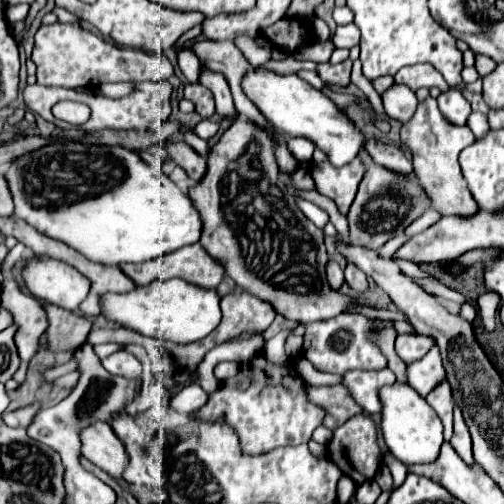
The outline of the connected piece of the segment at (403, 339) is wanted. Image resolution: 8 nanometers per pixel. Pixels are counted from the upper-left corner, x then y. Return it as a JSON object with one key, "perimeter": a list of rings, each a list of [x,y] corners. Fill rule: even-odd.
{"perimeter":[[[398,335],[396,351],[404,363],[412,363],[414,359],[422,359],[430,347],[434,347],[434,339],[426,335]]]}

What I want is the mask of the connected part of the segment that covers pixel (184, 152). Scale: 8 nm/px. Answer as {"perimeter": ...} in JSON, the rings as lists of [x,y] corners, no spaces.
{"perimeter":[[[170,139],[166,149],[168,149],[168,155],[170,155],[172,163],[180,165],[188,173],[188,177],[192,181],[200,181],[200,177],[204,177],[204,173],[206,173],[206,159],[202,155],[198,155],[188,143]]]}

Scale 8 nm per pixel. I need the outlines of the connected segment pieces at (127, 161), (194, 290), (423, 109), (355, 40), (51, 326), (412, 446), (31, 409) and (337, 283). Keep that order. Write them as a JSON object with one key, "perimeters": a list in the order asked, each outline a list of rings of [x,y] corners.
{"perimeters":[[[[80,143],[48,145],[18,157],[6,171],[6,179],[12,191],[16,217],[102,265],[144,263],[198,243],[202,237],[202,217],[194,203],[190,203],[190,197],[182,193],[160,167],[150,167],[138,153],[124,147],[88,147]]],[[[182,279],[154,281],[148,287],[136,287],[130,293],[106,295],[102,299],[102,315],[126,329],[172,343],[194,343],[204,339],[222,319],[220,297],[214,289],[202,289]]],[[[426,99],[424,103],[418,105],[414,117],[402,125],[400,129],[402,143],[406,143],[412,149],[412,163],[414,163],[414,173],[418,177],[418,183],[422,185],[426,197],[430,199],[430,207],[436,209],[442,217],[446,215],[458,215],[458,217],[470,217],[478,213],[478,205],[472,199],[472,193],[468,191],[466,179],[460,173],[458,165],[458,155],[462,149],[470,147],[476,139],[472,131],[464,125],[450,125],[438,105],[436,99]]],[[[354,23],[350,25],[344,25],[344,27],[338,27],[336,33],[334,33],[334,47],[344,47],[344,49],[352,49],[354,45],[360,43],[360,31]]],[[[44,303],[42,307],[48,317],[46,341],[50,351],[74,351],[86,341],[86,335],[92,327],[92,323],[86,317],[50,303]]],[[[394,383],[390,387],[382,387],[380,391],[382,399],[382,435],[390,449],[390,453],[400,459],[404,465],[422,465],[422,463],[434,463],[438,459],[438,451],[444,443],[444,427],[438,415],[434,415],[434,409],[426,403],[424,397],[420,397],[410,385]]],[[[34,401],[30,405],[26,405],[26,407],[20,407],[16,411],[10,411],[10,413],[4,415],[4,423],[8,427],[24,427],[26,429],[32,423],[32,419],[34,419],[34,415],[38,413],[40,407],[42,407],[42,403],[40,401]]],[[[328,261],[326,273],[328,273],[328,281],[330,281],[332,289],[340,289],[340,287],[342,287],[342,283],[344,283],[344,275],[342,275],[342,269],[340,269],[336,263]]]]}

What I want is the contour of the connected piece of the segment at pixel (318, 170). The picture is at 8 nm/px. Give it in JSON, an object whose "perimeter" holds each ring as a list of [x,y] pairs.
{"perimeter":[[[316,149],[312,157],[312,165],[310,165],[312,177],[316,181],[316,191],[334,199],[334,203],[338,205],[338,211],[342,215],[348,215],[358,183],[370,163],[372,163],[372,157],[364,149],[362,155],[354,163],[336,169],[330,165],[326,155],[322,155],[322,151]]]}

